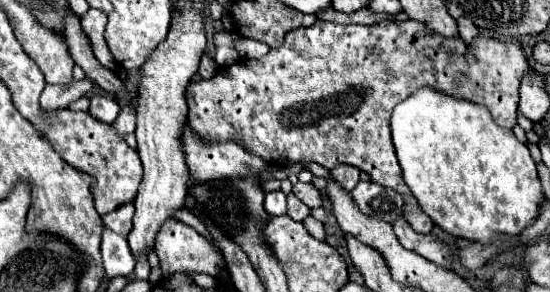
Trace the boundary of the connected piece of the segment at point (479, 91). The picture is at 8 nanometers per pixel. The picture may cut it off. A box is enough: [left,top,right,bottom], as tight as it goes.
[185,19,533,233]

